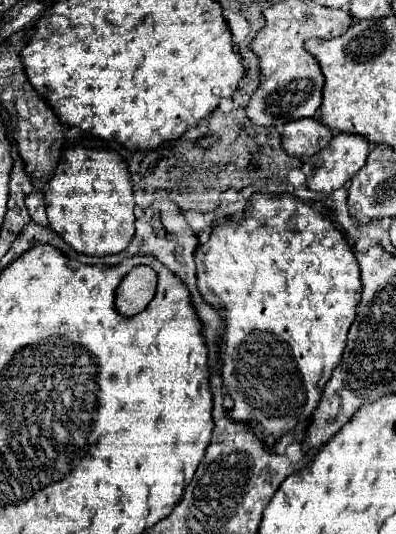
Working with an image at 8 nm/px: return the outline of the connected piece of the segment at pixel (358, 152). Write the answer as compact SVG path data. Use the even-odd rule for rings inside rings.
M337 133L325 149L303 161L301 171L313 191L333 191L345 185L367 161L369 141L353 133Z

